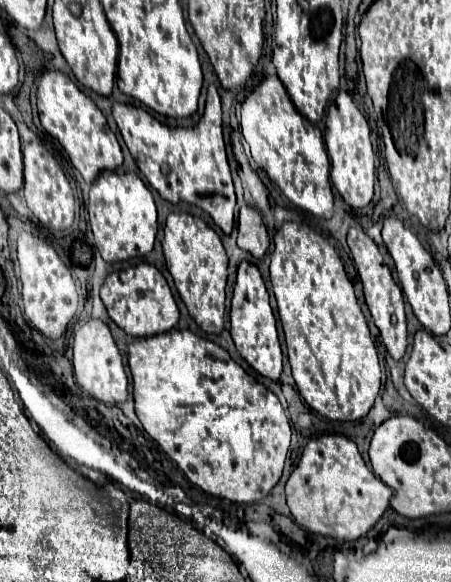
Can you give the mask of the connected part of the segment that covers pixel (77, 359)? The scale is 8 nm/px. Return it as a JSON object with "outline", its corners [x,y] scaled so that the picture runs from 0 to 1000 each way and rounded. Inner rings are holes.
{"outline":[[[200,548],[191,552],[169,572],[164,572],[164,644],[169,658],[200,675],[208,686],[235,692],[235,696],[262,696],[279,689],[284,682],[284,648],[275,637],[275,620],[266,610],[266,600],[244,572],[244,562],[226,548]]]}

